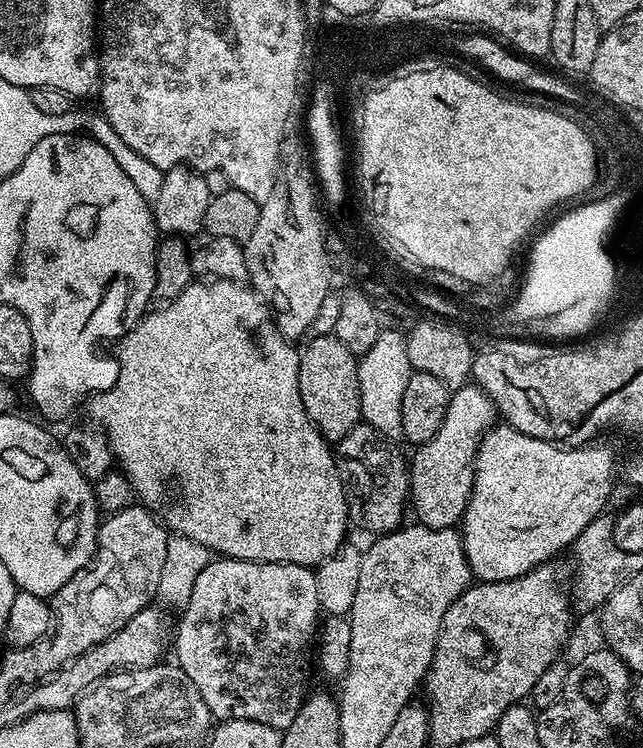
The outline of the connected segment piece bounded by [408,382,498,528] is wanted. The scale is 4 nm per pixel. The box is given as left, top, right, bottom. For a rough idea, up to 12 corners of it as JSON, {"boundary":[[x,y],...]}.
{"boundary":[[476,383],[410,456],[410,508],[424,527],[463,521],[476,451],[497,420]]}

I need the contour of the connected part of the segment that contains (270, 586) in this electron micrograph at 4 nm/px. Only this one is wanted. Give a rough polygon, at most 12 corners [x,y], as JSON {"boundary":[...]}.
{"boundary":[[212,558],[175,663],[220,722],[285,729],[321,619],[302,564]]}

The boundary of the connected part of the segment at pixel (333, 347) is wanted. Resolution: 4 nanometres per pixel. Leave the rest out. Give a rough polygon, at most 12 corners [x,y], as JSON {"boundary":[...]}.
{"boundary":[[334,334],[300,355],[307,416],[329,443],[361,423],[358,358]]}

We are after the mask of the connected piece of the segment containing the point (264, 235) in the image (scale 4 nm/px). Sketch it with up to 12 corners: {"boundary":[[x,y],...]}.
{"boundary":[[280,137],[243,245],[280,335],[333,288],[309,141]]}

